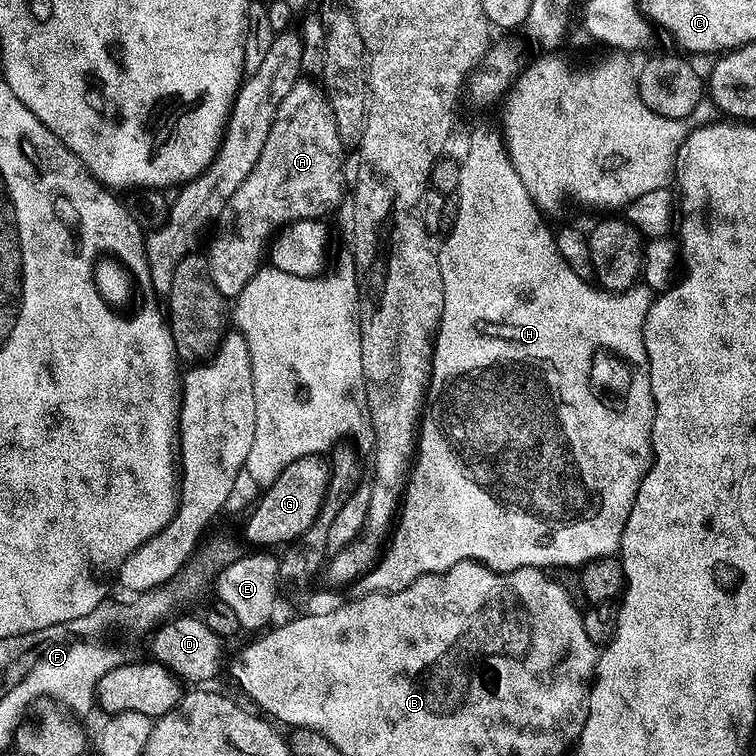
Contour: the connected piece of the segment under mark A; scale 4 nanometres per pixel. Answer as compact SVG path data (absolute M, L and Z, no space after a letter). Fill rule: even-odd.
M304 78L297 79L290 94L281 98L261 157L234 194L236 208L244 212L244 220L240 220L240 224L244 224L244 228L240 228L240 240L244 240L244 244L252 244L252 252L256 252L256 244L260 244L260 240L271 241L277 230L293 222L328 218L344 200L345 141L340 135L340 126L327 91L319 83L316 84Z

